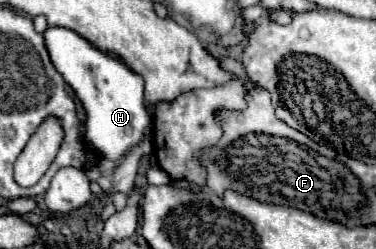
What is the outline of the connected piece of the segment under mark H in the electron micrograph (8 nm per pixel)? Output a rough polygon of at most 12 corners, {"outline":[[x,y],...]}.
{"outline":[[69,28],[45,46],[83,102],[85,140],[119,160],[149,132],[143,80]]}

